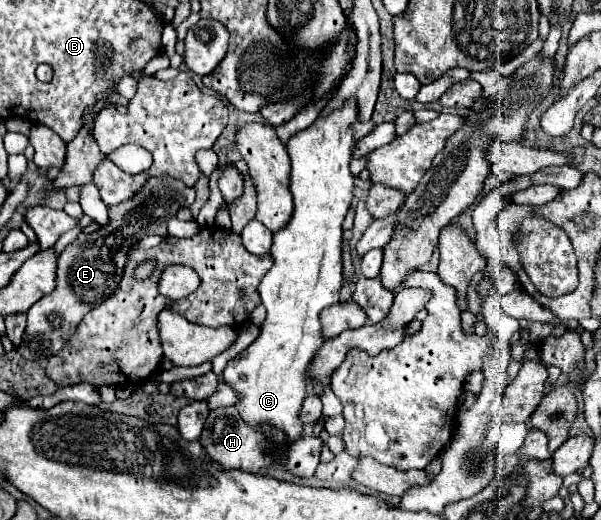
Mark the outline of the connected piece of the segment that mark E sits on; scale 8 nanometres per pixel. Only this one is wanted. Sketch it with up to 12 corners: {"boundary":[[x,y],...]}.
{"boundary":[[148,178],[108,206],[108,226],[60,254],[56,288],[28,310],[16,350],[48,360],[118,288],[144,230],[194,188]]}

